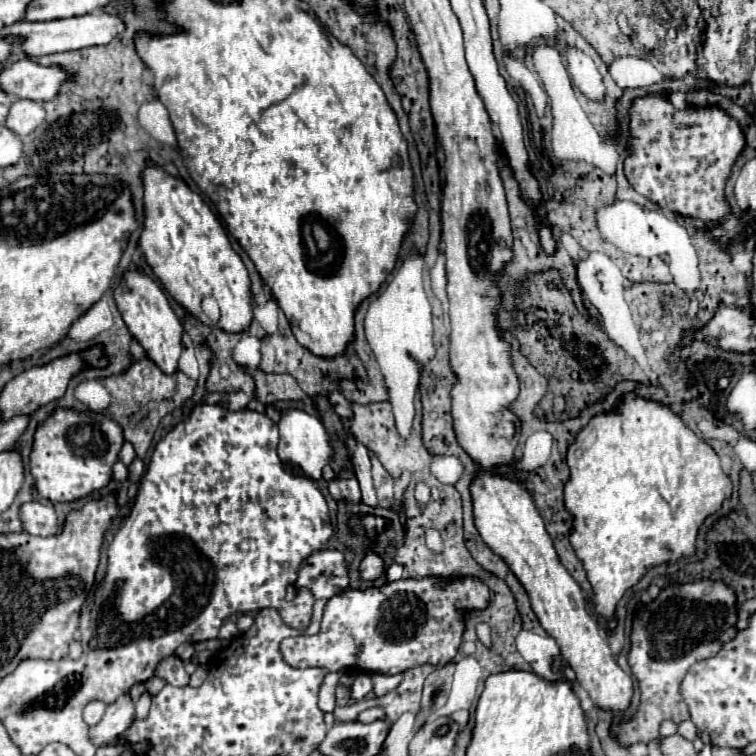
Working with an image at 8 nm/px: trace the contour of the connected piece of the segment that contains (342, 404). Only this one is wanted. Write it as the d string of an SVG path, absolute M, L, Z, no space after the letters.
M332 392L332 394L328 396L328 400L330 400L330 404L332 404L334 410L336 410L336 414L338 414L342 420L352 420L350 402L348 402L340 392Z

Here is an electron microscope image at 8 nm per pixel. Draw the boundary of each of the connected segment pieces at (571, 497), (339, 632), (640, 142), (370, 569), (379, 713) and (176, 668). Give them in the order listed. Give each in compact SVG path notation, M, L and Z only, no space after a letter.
M636 392L622 396L618 408L592 416L570 444L566 462L570 480L564 486L564 508L572 516L570 544L592 584L592 612L606 620L608 630L614 630L618 626L616 604L626 590L636 586L650 568L696 554L698 530L732 496L732 480L722 472L712 446L700 440L678 412L662 402L640 398Z
M422 578L422 580L398 580L398 582L388 582L384 584L382 588L368 588L364 592L360 590L346 590L342 592L342 596L334 596L334 600L330 600L326 604L321 623L320 632L314 634L314 636L294 636L294 638L286 638L282 640L280 644L280 652L282 652L282 658L288 666L292 668L312 668L312 666L322 666L330 672L334 670L346 670L346 668L360 668L360 670L372 670L372 672L382 672L382 674L400 674L408 668L414 668L414 666L420 666L420 664L434 664L434 666L444 666L446 662L450 662L456 652L458 652L458 646L460 646L460 638L462 638L462 632L464 632L464 622L462 622L462 610L482 610L486 608L488 604L488 588L480 582L480 580L470 580L470 578L464 578L464 580L456 580L456 582L448 582L448 584L436 584L436 580L432 578Z
M646 96L638 98L632 106L632 144L630 156L624 162L624 172L628 182L636 192L656 202L660 208L668 208L688 218L698 218L704 222L722 222L730 212L724 200L724 186L730 170L744 146L744 134L740 126L718 108L686 108L676 110L666 96Z
M376 554L364 556L364 560L362 560L362 564L360 564L360 574L362 574L364 580L374 580L374 578L378 578L382 572L384 572L384 562L382 562L380 556L376 556Z
M376 706L376 708L364 710L364 712L358 716L358 720L360 720L360 722L374 722L374 720L382 720L384 716L386 716L386 712L384 712L380 706Z
M168 656L156 668L156 676L164 678L172 686L186 686L190 676L184 670L184 662L178 656Z

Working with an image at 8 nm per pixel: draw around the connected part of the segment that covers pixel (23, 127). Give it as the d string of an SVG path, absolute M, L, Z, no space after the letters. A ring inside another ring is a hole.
M18 100L12 104L10 108L10 116L8 116L8 128L18 132L20 136L26 136L30 132L34 132L46 118L46 112L42 108L40 102L34 100Z

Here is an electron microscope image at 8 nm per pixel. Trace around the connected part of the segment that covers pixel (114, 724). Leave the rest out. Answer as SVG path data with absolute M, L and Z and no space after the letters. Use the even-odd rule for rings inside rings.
M130 694L120 696L116 702L108 704L104 718L90 728L90 740L94 740L96 746L102 746L114 738L118 738L134 720L136 708Z

